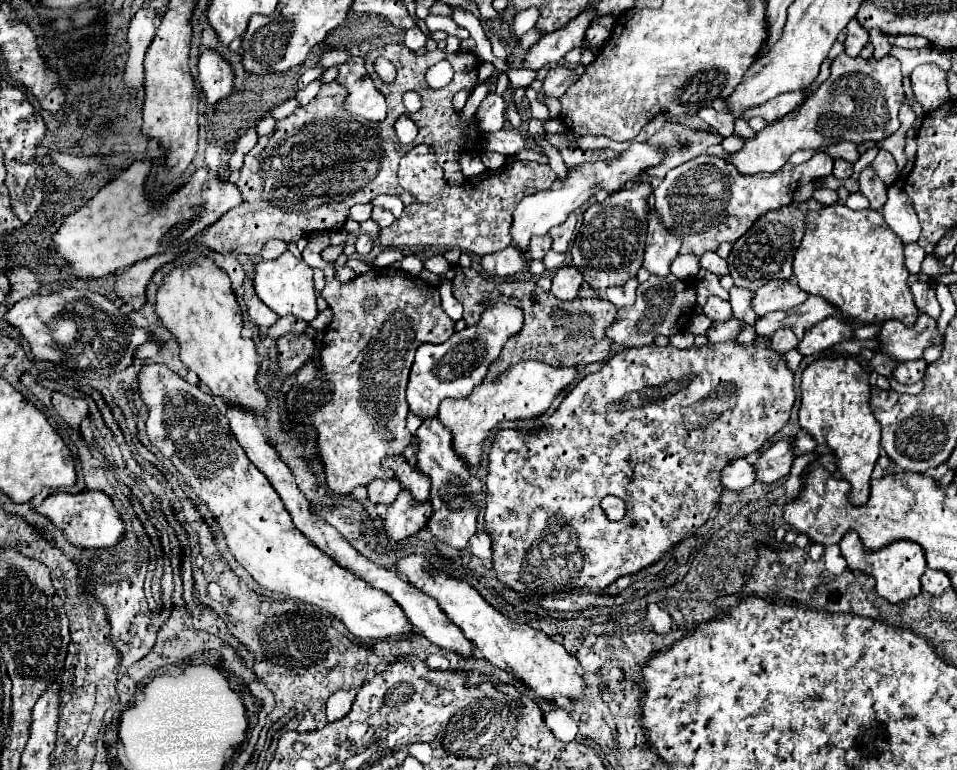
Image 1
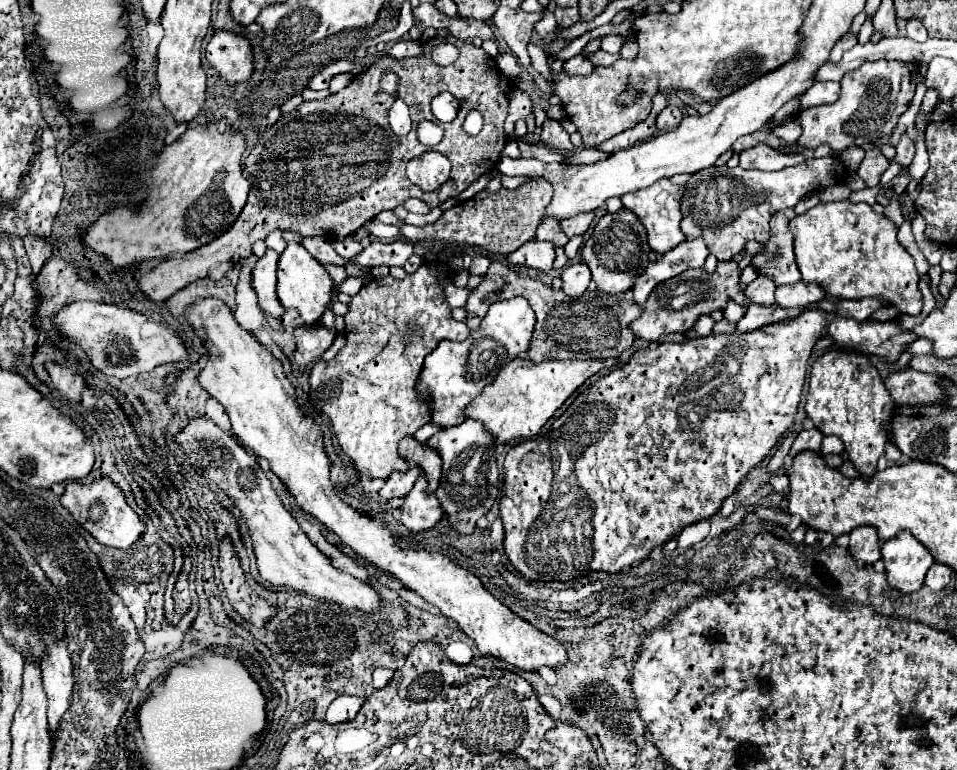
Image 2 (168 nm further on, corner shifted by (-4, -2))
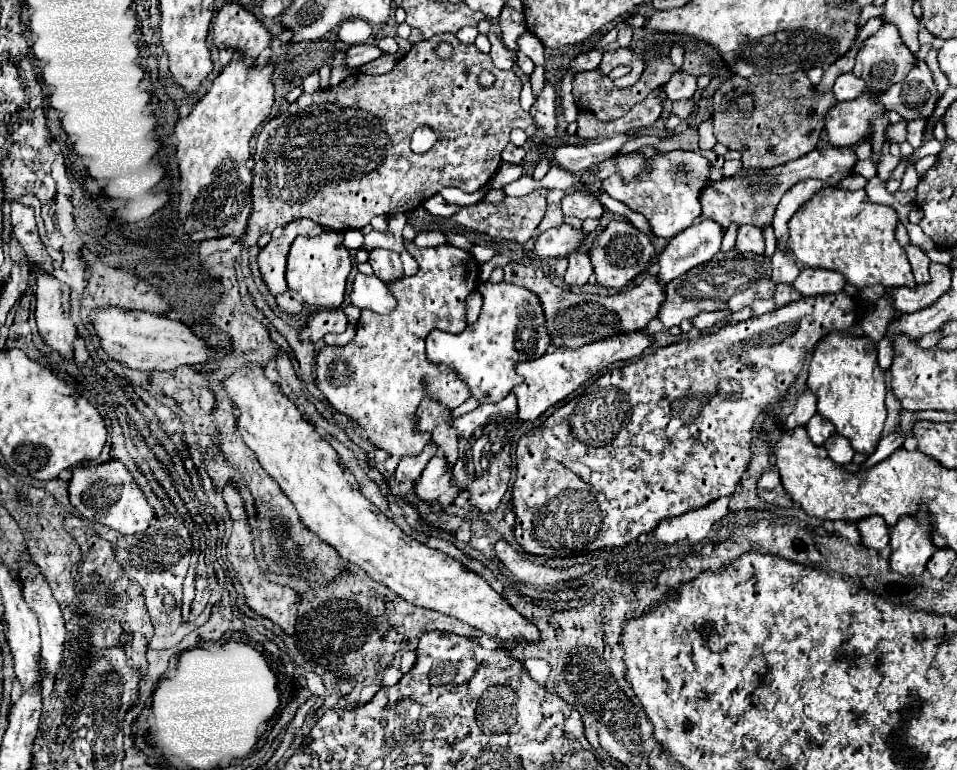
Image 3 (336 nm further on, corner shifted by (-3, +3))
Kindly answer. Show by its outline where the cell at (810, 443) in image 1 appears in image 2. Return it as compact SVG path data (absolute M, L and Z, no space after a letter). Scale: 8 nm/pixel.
M825 436L823 440L823 446L821 446L821 454L843 454L845 448L843 448L843 442L837 438L837 436Z

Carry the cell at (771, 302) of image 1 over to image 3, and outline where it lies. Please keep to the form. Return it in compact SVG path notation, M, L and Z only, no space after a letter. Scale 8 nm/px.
M802 269L792 287L802 295L802 297L814 297L814 295L828 295L828 293L838 293L844 287L842 275L836 271L822 271L822 269Z

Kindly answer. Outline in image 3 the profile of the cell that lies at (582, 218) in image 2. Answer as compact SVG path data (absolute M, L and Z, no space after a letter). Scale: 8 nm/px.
M578 187L576 193L568 193L562 199L562 213L566 217L578 217L578 219L600 219L604 209L600 201L594 197L592 191Z

